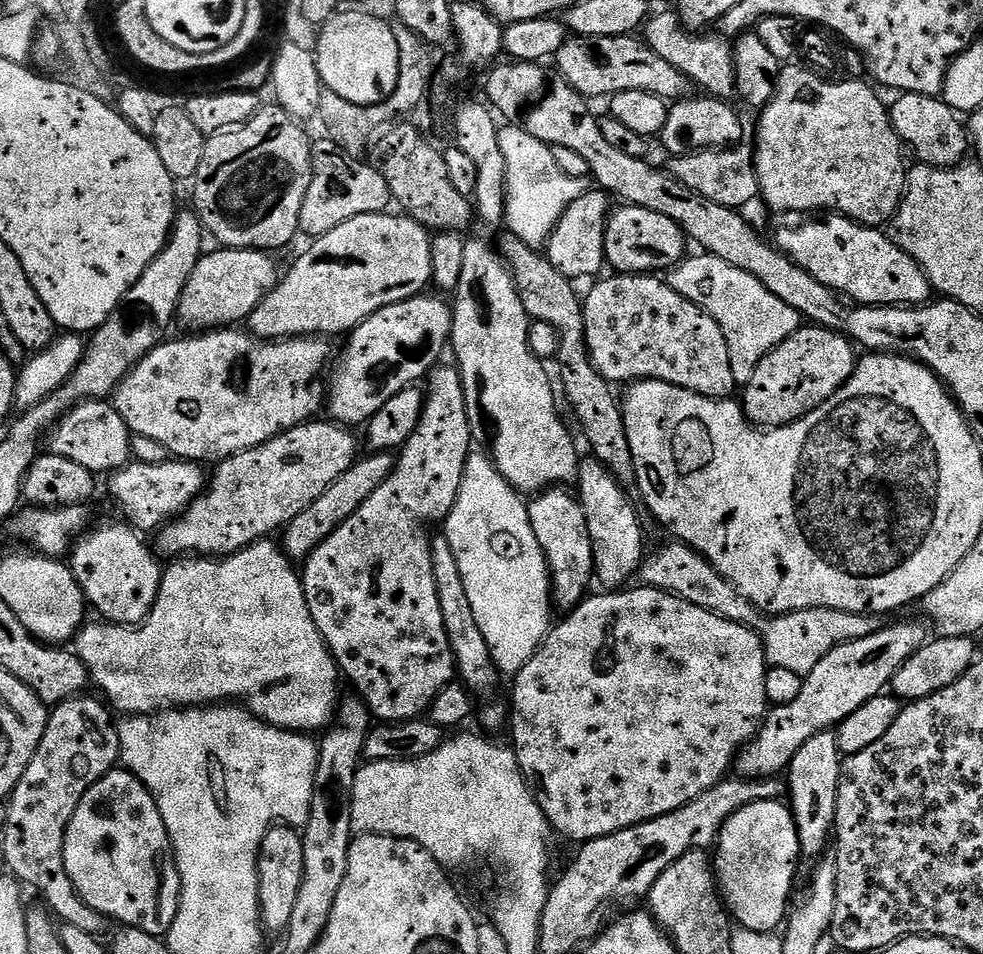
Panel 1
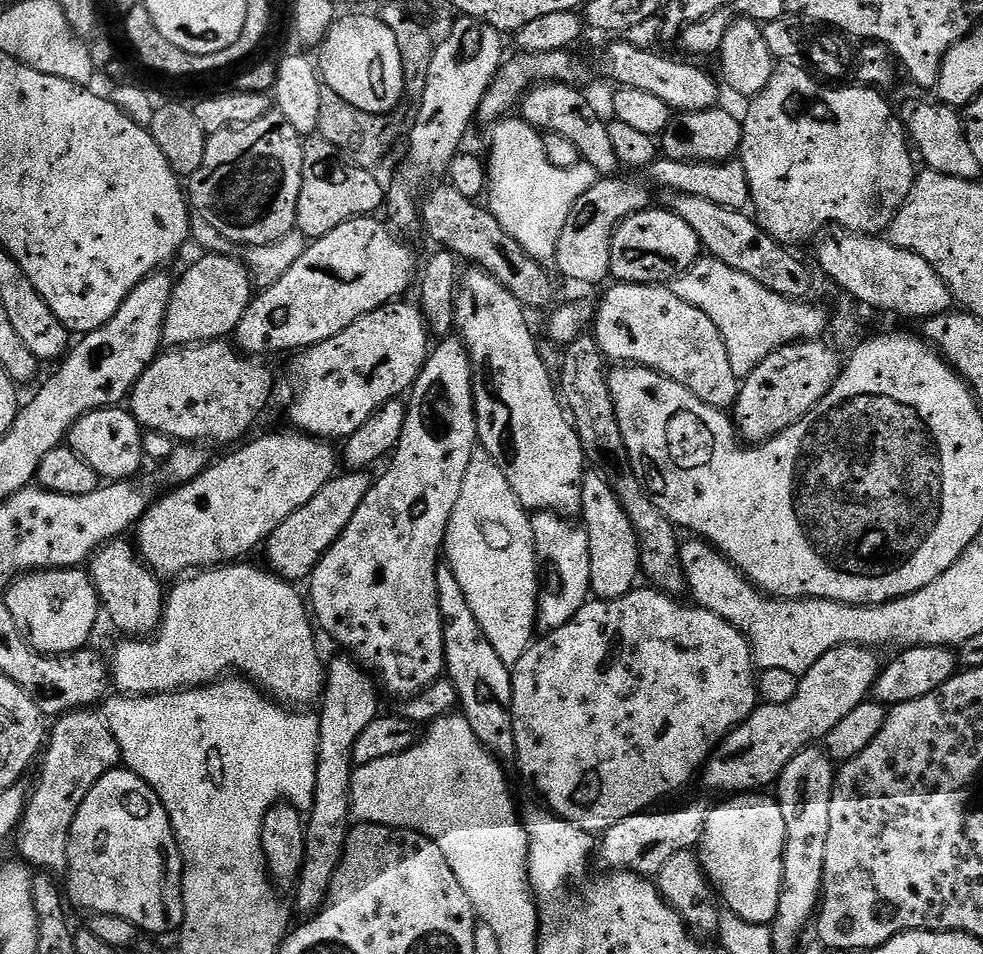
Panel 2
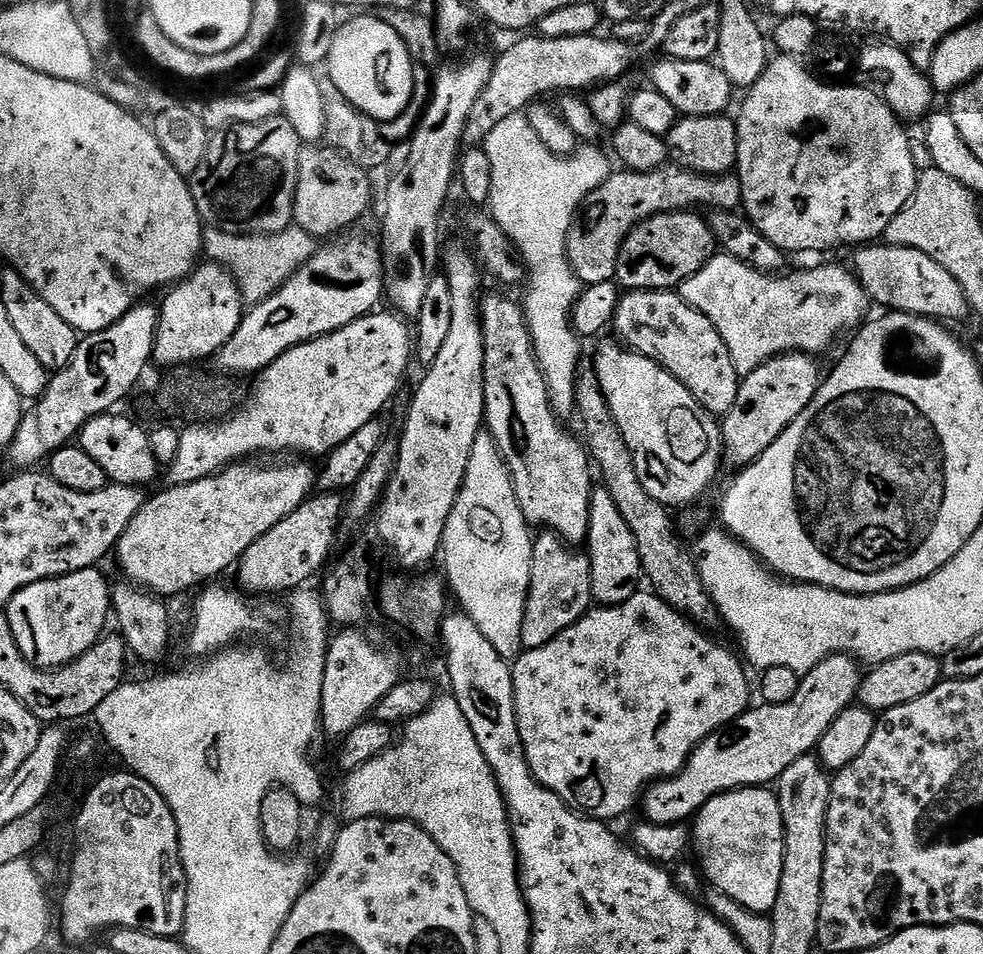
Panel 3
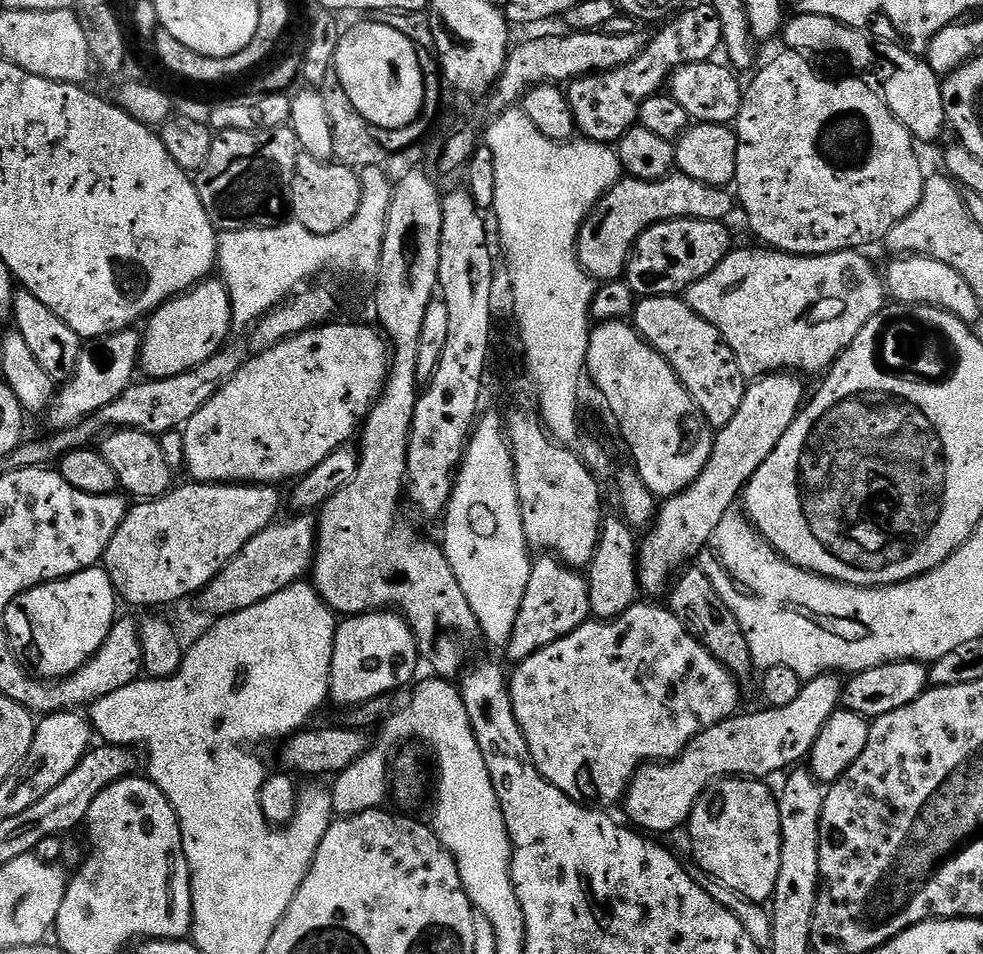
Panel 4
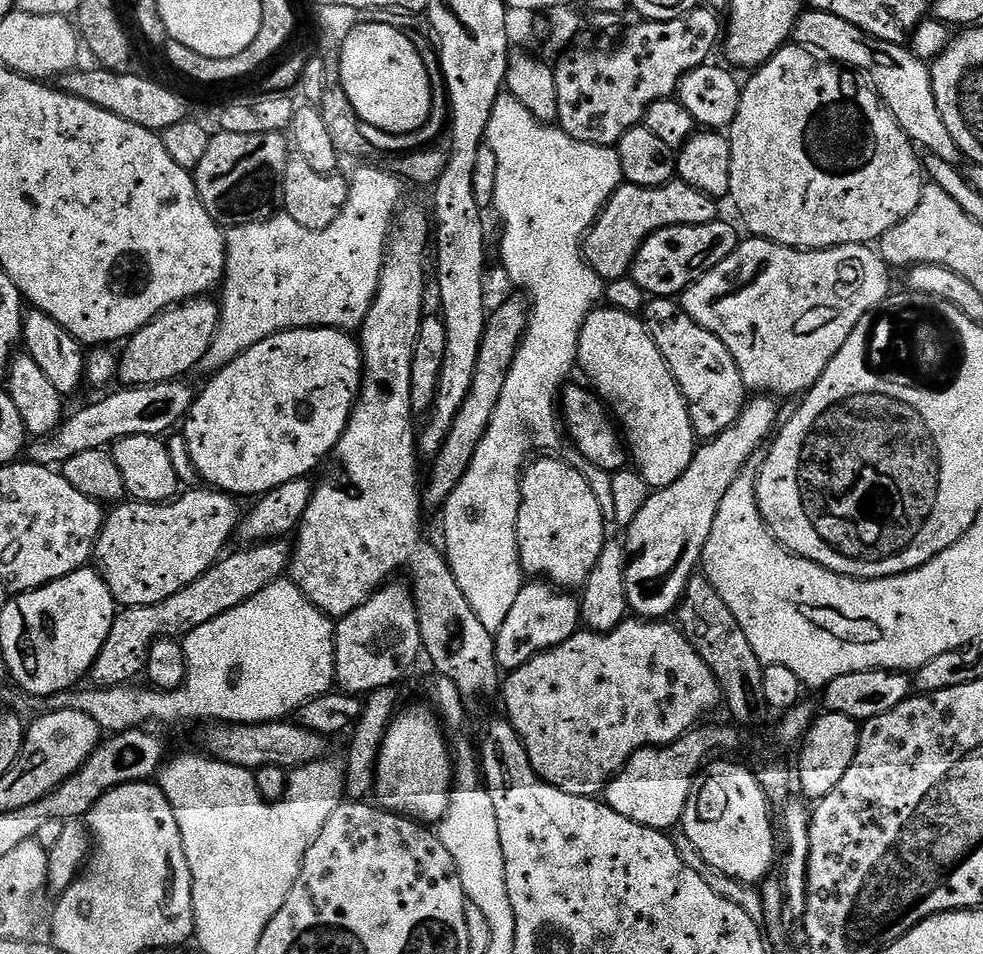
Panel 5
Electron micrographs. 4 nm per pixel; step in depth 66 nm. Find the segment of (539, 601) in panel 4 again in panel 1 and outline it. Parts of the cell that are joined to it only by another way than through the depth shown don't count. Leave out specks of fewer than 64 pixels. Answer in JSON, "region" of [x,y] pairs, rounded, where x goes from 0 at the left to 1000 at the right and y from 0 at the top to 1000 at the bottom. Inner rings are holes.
{"region":[[[577,510],[555,512],[536,525],[539,551],[551,572],[562,606],[562,628],[567,638],[581,639],[599,624],[598,611],[603,611],[604,572],[600,568],[600,551],[589,523]]]}

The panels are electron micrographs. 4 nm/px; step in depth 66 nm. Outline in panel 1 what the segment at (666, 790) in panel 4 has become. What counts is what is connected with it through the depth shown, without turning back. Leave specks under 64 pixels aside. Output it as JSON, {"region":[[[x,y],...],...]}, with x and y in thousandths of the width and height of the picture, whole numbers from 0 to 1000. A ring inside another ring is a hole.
{"region":[[[920,650],[904,658],[892,657],[881,669],[866,671],[844,681],[844,686],[840,686],[840,690],[836,690],[836,694],[832,694],[832,698],[818,710],[812,732],[808,732],[808,736],[788,739],[777,752],[768,774],[749,791],[748,808],[753,808],[750,810],[759,818],[792,814],[823,774],[849,764],[850,760],[865,753],[873,740],[885,736],[885,732],[896,729],[906,718],[918,694],[944,674],[946,662],[941,658],[932,650]]]}

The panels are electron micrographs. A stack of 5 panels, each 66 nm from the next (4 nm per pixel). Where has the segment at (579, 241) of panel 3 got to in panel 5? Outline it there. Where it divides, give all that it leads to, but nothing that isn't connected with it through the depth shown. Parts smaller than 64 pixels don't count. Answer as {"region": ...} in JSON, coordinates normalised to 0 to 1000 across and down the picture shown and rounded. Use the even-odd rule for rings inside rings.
{"region":[[[686,188],[668,197],[645,195],[638,191],[619,210],[619,215],[602,234],[602,240],[594,249],[594,274],[615,296],[634,294],[642,286],[643,277],[651,259],[663,245],[682,237],[714,237],[730,230],[729,211],[723,205],[698,195],[698,191]]]}

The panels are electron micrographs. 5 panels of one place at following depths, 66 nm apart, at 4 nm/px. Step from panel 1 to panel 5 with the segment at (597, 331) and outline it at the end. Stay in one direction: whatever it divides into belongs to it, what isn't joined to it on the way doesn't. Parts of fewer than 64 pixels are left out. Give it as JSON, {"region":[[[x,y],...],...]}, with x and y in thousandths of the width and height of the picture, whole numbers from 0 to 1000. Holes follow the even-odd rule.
{"region":[[[660,313],[659,322],[653,328],[653,334],[655,341],[659,343],[660,350],[665,354],[669,367],[673,367],[673,375],[678,375],[680,387],[686,392],[692,412],[696,414],[696,420],[700,422],[700,433],[709,458],[719,463],[734,455],[753,437],[758,423],[763,418],[763,409],[757,404],[757,397],[751,388],[751,379],[747,379],[747,371],[743,371],[743,367],[739,367],[737,360],[726,350],[722,350],[722,346],[710,342],[710,338],[706,338],[706,333],[698,329],[695,318],[687,313]]]}

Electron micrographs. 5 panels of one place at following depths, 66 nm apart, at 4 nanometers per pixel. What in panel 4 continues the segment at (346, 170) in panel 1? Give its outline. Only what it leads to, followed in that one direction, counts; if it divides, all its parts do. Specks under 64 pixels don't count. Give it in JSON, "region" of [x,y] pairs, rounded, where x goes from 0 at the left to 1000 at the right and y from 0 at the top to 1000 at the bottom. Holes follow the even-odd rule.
{"region":[[[306,161],[299,174],[297,198],[293,201],[293,218],[296,230],[300,234],[311,237],[315,245],[331,247],[340,245],[340,241],[348,241],[360,229],[366,215],[368,195],[361,176],[338,168],[325,168],[318,164]]]}

